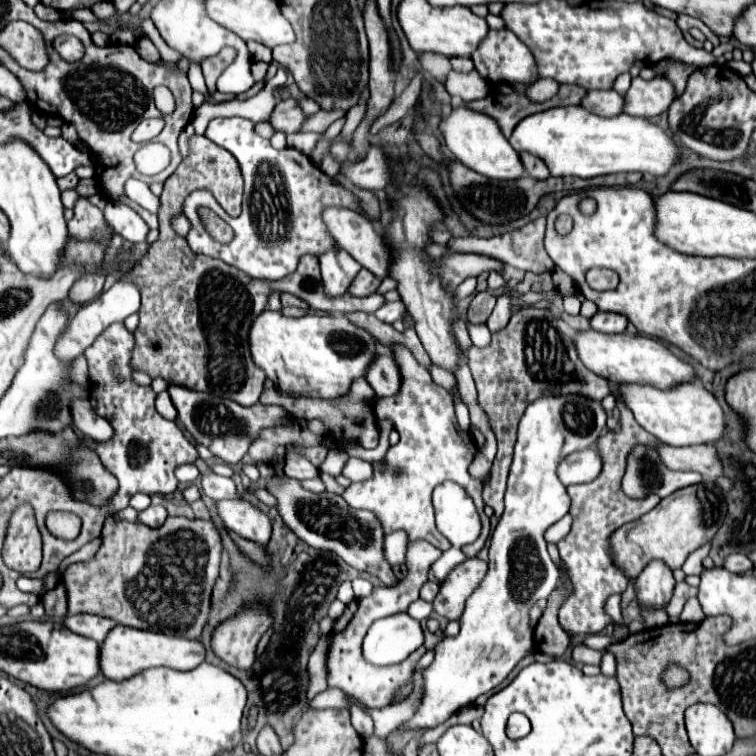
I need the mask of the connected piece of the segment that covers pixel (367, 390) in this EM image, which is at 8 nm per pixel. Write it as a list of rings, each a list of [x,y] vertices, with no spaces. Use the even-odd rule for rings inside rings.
[[[356,378],[356,382],[352,382],[352,386],[350,386],[348,394],[344,394],[344,398],[332,398],[332,400],[296,398],[296,396],[286,396],[286,394],[278,392],[276,388],[270,388],[270,390],[262,392],[260,402],[262,404],[284,406],[296,418],[304,418],[304,420],[320,418],[330,428],[332,438],[348,438],[348,440],[358,442],[364,448],[376,448],[376,444],[378,444],[378,424],[376,424],[376,418],[374,418],[374,410],[368,404],[372,398],[374,398],[374,390],[366,382],[366,378]]]

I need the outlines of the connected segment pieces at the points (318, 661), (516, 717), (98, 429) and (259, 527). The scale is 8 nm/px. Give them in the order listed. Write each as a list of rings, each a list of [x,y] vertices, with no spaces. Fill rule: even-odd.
[[[328,634],[320,638],[308,662],[308,700],[326,690],[326,648],[328,648]]]
[[[515,712],[509,716],[506,726],[506,734],[509,738],[522,738],[530,731],[530,721],[524,714]]]
[[[76,398],[72,402],[72,424],[82,436],[92,440],[108,440],[112,436],[112,426],[92,410],[88,398]]]
[[[240,498],[240,502],[232,502],[232,500],[216,502],[216,508],[226,528],[234,530],[242,538],[254,540],[264,546],[268,544],[272,526],[270,526],[270,518],[262,508],[250,504],[244,498]]]

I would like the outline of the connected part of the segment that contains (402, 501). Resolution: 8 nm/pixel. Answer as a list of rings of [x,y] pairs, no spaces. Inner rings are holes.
[[[394,344],[392,356],[396,358],[396,364],[400,364],[400,378],[404,378],[404,382],[400,384],[400,394],[378,400],[376,418],[394,420],[394,428],[400,434],[400,442],[396,446],[390,446],[390,450],[386,452],[386,458],[382,460],[386,462],[386,470],[380,470],[382,462],[374,462],[374,476],[366,482],[350,484],[344,490],[342,498],[352,508],[372,510],[380,518],[386,534],[394,530],[406,530],[410,540],[428,540],[436,548],[448,550],[452,544],[438,532],[434,524],[432,490],[444,480],[454,480],[470,494],[482,518],[480,538],[468,546],[462,546],[462,552],[469,558],[474,558],[480,548],[484,548],[486,538],[490,534],[490,518],[484,514],[482,502],[482,484],[472,480],[468,474],[468,466],[474,460],[476,448],[458,428],[450,392],[432,382],[428,370],[416,362],[416,358],[406,346]],[[396,470],[400,470],[400,474],[396,474]]]

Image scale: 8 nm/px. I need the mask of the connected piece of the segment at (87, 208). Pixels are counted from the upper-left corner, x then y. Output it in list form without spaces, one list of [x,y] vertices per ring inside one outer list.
[[[80,198],[74,206],[74,218],[68,222],[68,230],[72,236],[84,238],[106,238],[110,228],[106,226],[104,214],[100,208],[90,204],[88,198]]]

